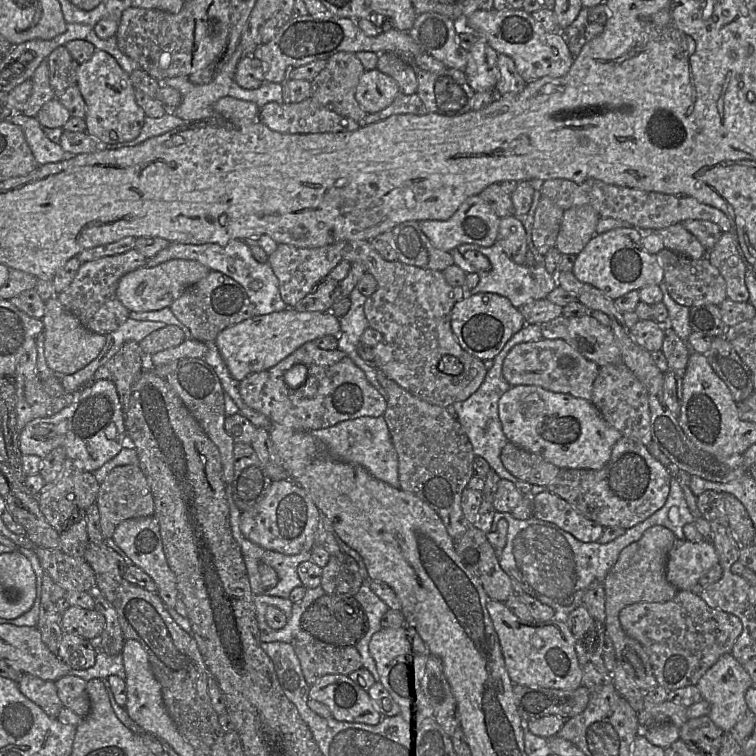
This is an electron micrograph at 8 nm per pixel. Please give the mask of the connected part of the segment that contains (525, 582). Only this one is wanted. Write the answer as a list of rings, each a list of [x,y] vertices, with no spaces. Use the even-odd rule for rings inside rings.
[[[672,475],[665,504],[647,519],[626,529],[623,535],[606,544],[581,542],[555,524],[535,516],[518,520],[510,513],[504,513],[504,517],[499,517],[499,520],[501,519],[508,522],[508,531],[506,545],[498,556],[500,567],[511,578],[515,593],[529,594],[551,607],[558,618],[565,618],[581,606],[585,590],[594,582],[603,583],[620,552],[629,544],[638,541],[648,528],[662,526],[672,531],[677,539],[686,540],[683,527],[695,521],[688,509],[681,485]],[[672,507],[678,509],[677,521],[671,521],[668,517]]]

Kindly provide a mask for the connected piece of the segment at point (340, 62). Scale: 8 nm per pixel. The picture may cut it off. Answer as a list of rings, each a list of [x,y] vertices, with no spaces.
[[[337,52],[310,81],[311,97],[328,110],[362,124],[367,113],[355,99],[355,91],[364,71],[355,53]]]

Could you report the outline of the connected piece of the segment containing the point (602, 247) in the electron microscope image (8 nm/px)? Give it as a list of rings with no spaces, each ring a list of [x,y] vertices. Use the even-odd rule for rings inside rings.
[[[624,227],[596,234],[576,255],[572,273],[576,279],[590,284],[611,300],[638,291],[648,285],[659,285],[664,270],[657,255],[650,254],[642,244],[643,233],[634,227]]]

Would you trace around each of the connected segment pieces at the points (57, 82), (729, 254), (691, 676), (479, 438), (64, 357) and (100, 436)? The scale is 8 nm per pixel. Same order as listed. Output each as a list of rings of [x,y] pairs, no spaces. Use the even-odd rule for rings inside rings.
[[[59,46],[46,58],[49,66],[49,82],[55,98],[59,98],[67,88],[77,84],[79,63],[65,46]]]
[[[723,232],[715,246],[707,253],[709,262],[716,267],[726,282],[727,298],[734,302],[748,302],[745,283],[747,268],[734,232]]]
[[[678,591],[675,597],[663,603],[638,602],[624,607],[619,615],[624,632],[638,641],[649,657],[657,683],[672,691],[697,685],[699,679],[724,654],[732,651],[742,632],[742,623],[736,616],[708,606],[699,595],[691,591]]]
[[[526,324],[508,340],[503,349],[493,359],[493,366],[487,371],[486,377],[478,390],[466,400],[453,404],[456,417],[469,437],[474,454],[484,458],[491,466],[491,469],[493,469],[501,479],[509,480],[512,483],[516,482],[518,479],[504,467],[501,461],[501,451],[508,442],[508,439],[502,429],[498,413],[498,403],[501,396],[511,387],[502,375],[502,366],[507,354],[515,345],[523,342],[538,342],[542,339],[543,336],[540,324]]]
[[[57,296],[46,302],[45,314],[41,319],[44,334],[44,356],[48,367],[55,373],[54,376],[42,382],[44,391],[51,397],[59,397],[66,393],[61,384],[61,376],[71,375],[92,362],[106,344],[106,335],[97,334],[86,327],[58,300]]]
[[[96,380],[78,391],[77,399],[57,414],[29,422],[19,433],[22,455],[36,455],[44,458],[53,449],[62,447],[66,456],[79,470],[94,473],[123,449],[127,438],[125,418],[117,388],[111,380]],[[115,424],[118,436],[108,439],[106,429]]]

